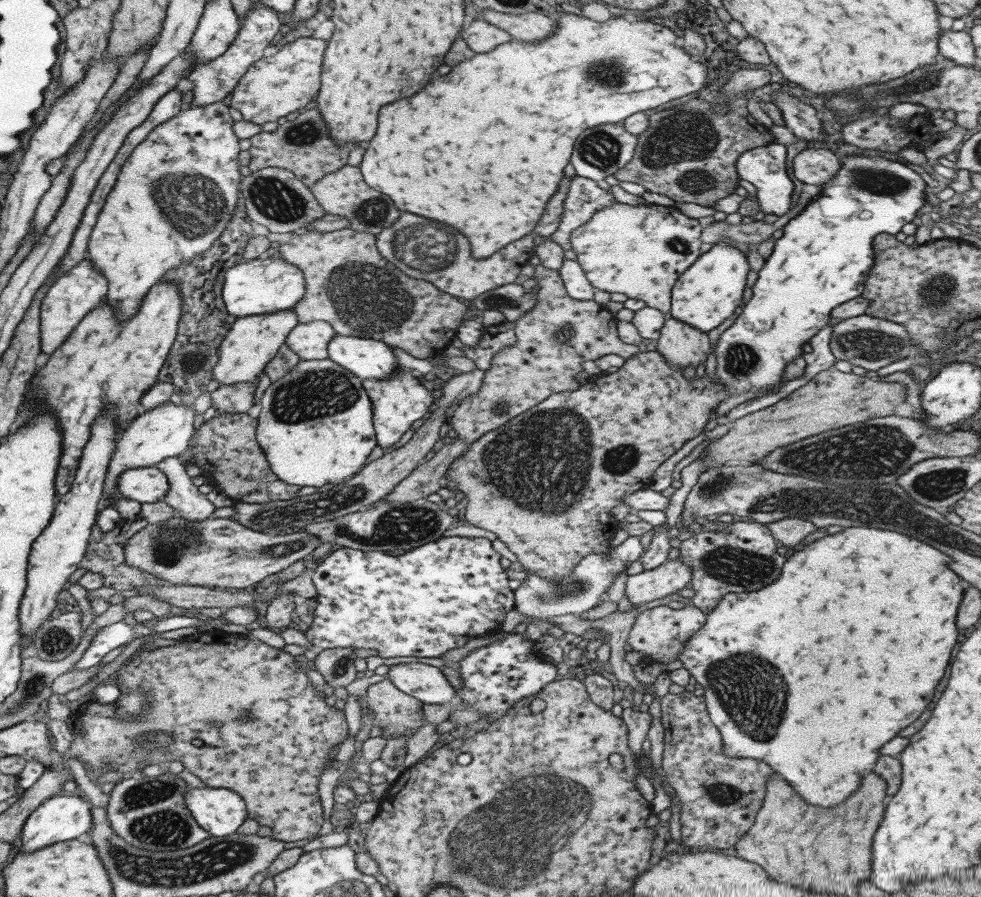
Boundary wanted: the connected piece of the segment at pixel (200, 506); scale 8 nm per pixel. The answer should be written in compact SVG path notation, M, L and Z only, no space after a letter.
M163 457L154 466L165 475L168 484L163 501L190 521L205 520L212 516L214 506L206 499L206 495L197 491L185 473L184 464L177 457Z

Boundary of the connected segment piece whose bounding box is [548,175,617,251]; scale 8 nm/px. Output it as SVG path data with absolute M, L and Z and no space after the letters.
M574 175L562 202L562 214L557 228L548 236L562 250L570 249L571 231L583 226L593 214L611 203L617 203L607 187L600 182Z

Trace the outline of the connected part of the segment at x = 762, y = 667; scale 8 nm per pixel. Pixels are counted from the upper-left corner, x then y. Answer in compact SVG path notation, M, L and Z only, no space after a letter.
M843 528L837 534L823 536L801 550L791 551L783 564L781 576L767 587L745 593L725 594L706 614L702 628L688 636L680 648L676 660L693 676L697 685L703 688L704 703L709 720L719 731L722 740L722 753L726 757L747 757L765 762L773 772L781 774L795 792L809 804L815 806L835 806L843 802L857 786L859 780L873 770L873 762L879 756L879 744L885 744L901 728L911 724L923 708L933 698L933 690L951 658L951 650L957 642L955 612L963 596L961 578L949 570L949 558L923 544L919 540L875 528Z

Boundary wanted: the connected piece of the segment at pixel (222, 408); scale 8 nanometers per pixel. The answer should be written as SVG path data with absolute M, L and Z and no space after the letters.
M235 383L219 385L209 393L211 406L216 409L215 414L250 413L254 404L255 383Z

